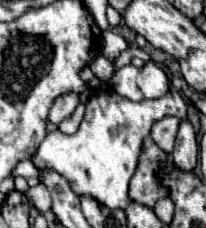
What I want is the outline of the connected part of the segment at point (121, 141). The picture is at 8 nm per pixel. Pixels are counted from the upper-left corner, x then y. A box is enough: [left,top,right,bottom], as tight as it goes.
[33,87,189,209]

